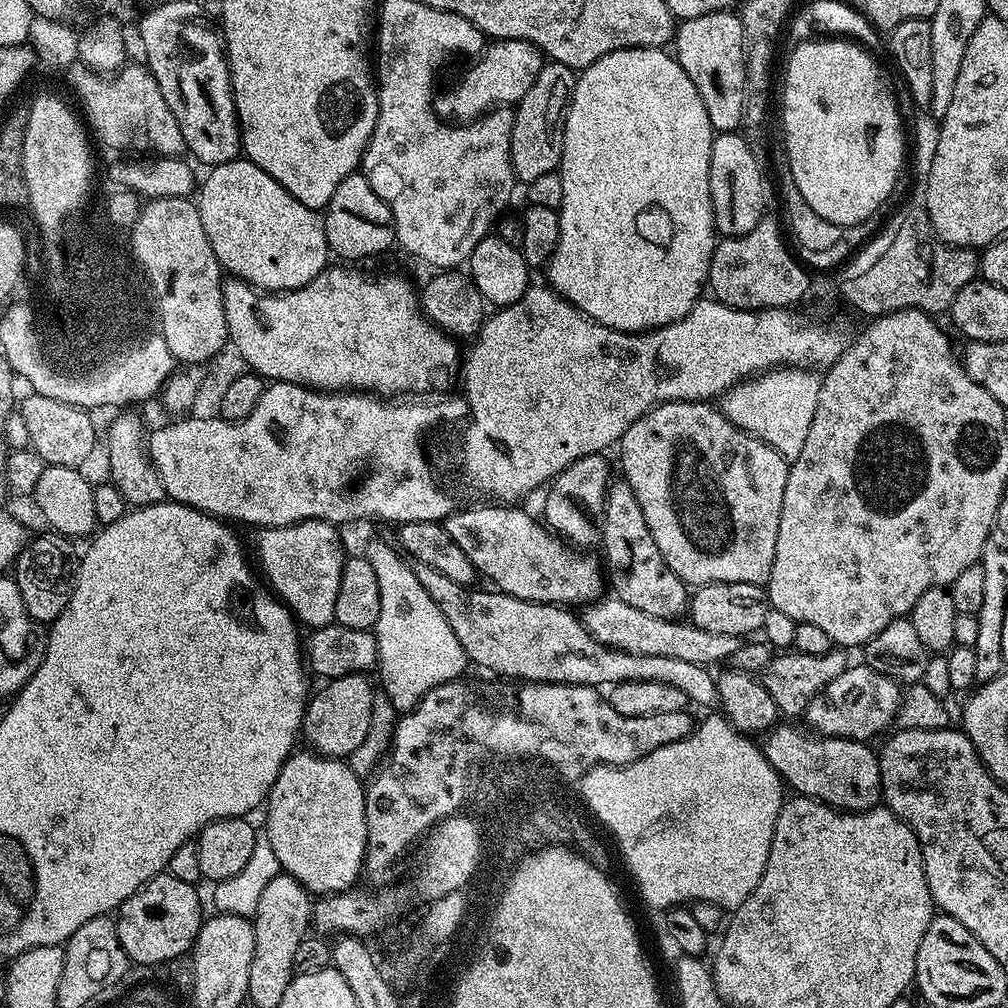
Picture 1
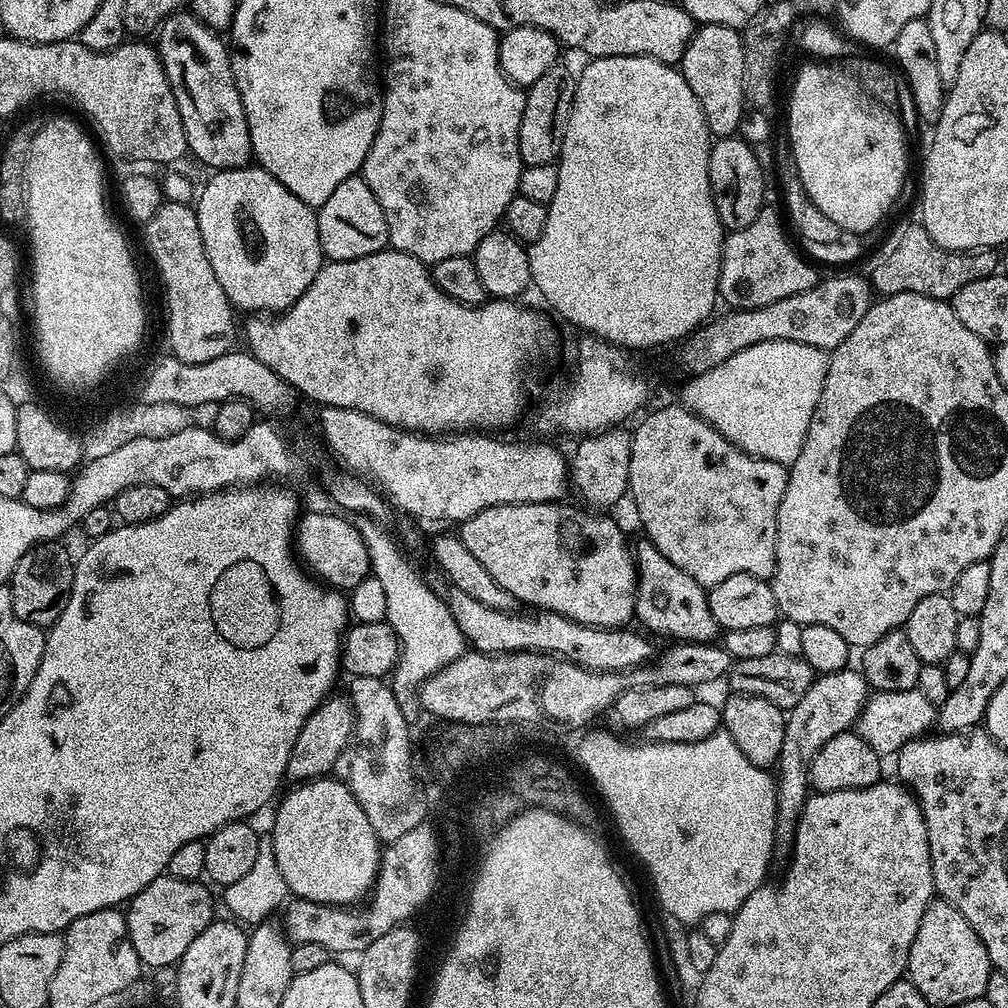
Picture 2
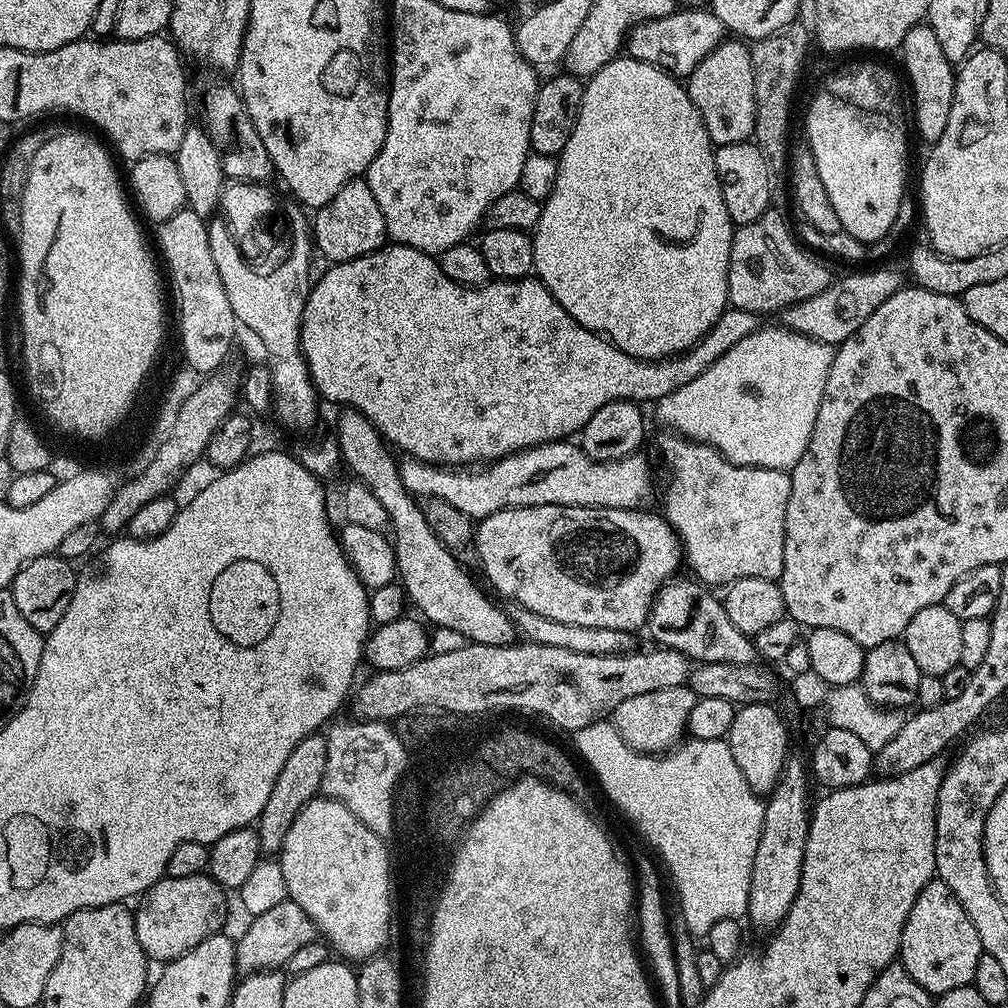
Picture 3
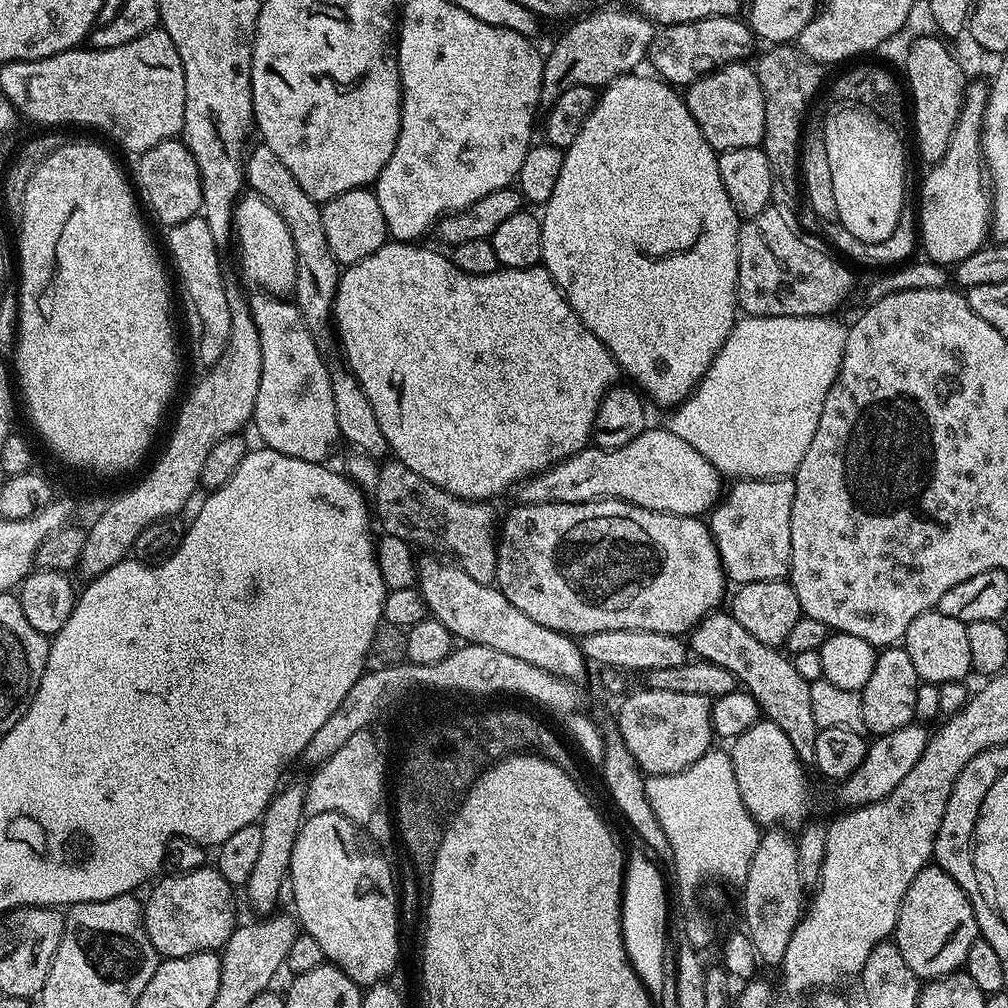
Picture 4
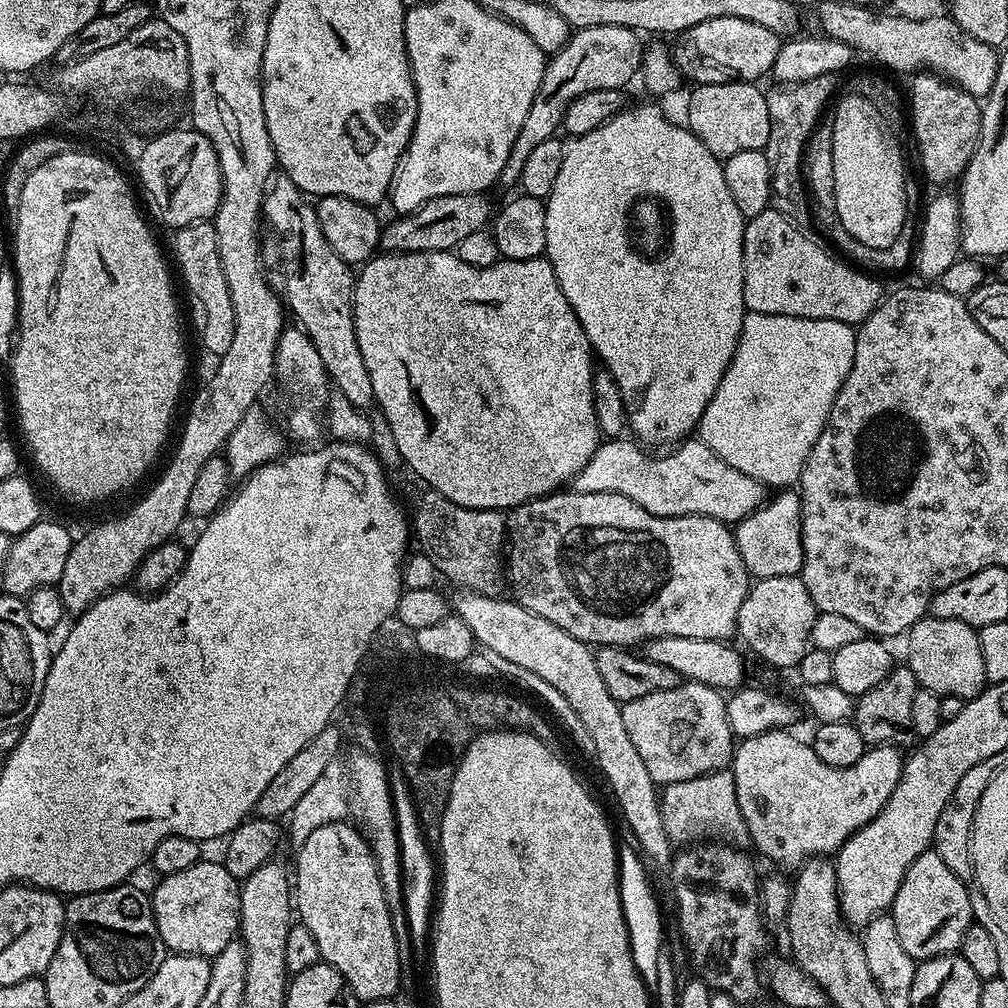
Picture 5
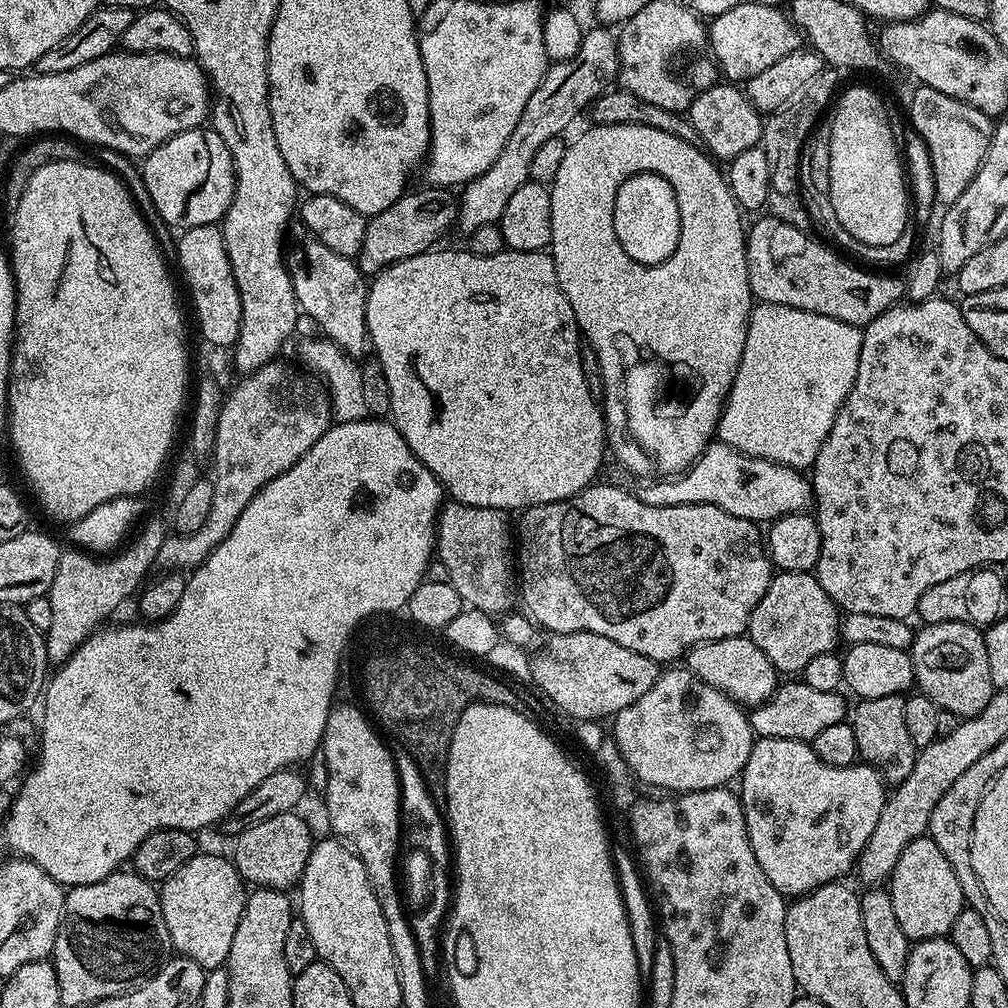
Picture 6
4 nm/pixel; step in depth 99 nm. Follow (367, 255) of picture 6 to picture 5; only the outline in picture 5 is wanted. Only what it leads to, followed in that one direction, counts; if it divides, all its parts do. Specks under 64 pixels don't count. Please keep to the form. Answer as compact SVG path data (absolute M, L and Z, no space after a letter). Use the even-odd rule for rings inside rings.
M471 192L465 196L443 196L423 204L418 210L397 215L383 225L380 233L380 248L384 252L447 252L455 250L462 238L474 234L474 230L489 227L494 207L487 195Z

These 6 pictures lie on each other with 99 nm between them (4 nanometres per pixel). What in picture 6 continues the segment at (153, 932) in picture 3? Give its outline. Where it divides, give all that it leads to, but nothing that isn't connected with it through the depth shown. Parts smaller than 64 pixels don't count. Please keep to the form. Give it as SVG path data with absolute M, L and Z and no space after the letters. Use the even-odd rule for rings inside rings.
M198 854L174 870L158 888L162 918L166 918L173 949L205 970L227 965L230 942L234 942L234 930L238 930L246 899L246 881L240 877L235 863L224 856Z

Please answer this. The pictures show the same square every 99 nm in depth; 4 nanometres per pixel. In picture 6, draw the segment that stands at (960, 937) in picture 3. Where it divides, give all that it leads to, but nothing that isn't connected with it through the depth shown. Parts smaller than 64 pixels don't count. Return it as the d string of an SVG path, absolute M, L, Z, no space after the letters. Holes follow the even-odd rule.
M928 834L914 838L914 842L910 842L906 850L898 854L898 862L886 887L890 894L890 902L894 902L898 926L902 926L902 934L906 934L909 942L947 937L954 926L954 918L958 918L958 914L966 907L966 897L958 882L958 874L954 874L954 866L950 866L950 858L946 858L942 850L938 850L938 842L934 842Z

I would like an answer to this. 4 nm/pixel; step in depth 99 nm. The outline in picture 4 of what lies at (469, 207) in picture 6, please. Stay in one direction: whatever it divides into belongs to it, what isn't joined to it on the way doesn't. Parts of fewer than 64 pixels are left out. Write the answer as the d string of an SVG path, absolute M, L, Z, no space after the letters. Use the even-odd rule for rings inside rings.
M600 8L589 16L581 15L581 20L573 28L566 29L557 38L552 53L543 57L541 105L553 104L558 94L570 90L570 86L581 84L595 89L607 86L619 76L635 73L639 69L636 67L645 63L648 47L656 37L657 29L652 21L628 8Z

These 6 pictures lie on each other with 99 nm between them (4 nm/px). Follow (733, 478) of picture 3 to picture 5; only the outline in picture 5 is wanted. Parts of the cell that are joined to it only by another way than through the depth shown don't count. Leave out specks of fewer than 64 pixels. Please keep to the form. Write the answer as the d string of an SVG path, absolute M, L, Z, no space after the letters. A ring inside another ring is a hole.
M780 490L776 496L760 505L745 520L735 525L734 535L738 552L749 577L756 580L799 576L804 561L802 550L802 506L796 490ZM772 500L772 501L771 501Z

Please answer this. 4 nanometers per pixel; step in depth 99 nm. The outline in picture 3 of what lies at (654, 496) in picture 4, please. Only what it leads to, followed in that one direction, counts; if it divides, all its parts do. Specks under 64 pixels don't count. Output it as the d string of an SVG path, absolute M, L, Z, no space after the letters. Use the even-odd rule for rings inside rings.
M554 440L521 452L512 452L487 466L441 466L424 464L420 460L404 458L399 461L400 477L406 490L417 498L428 496L429 501L441 500L456 507L473 521L485 520L490 514L507 508L526 506L574 506L575 508L635 508L643 509L652 500L652 468L643 454L633 454L620 460L598 461L587 455L579 443Z

